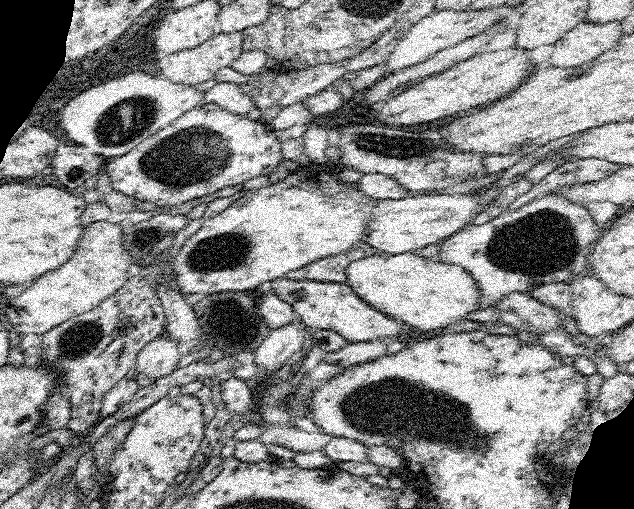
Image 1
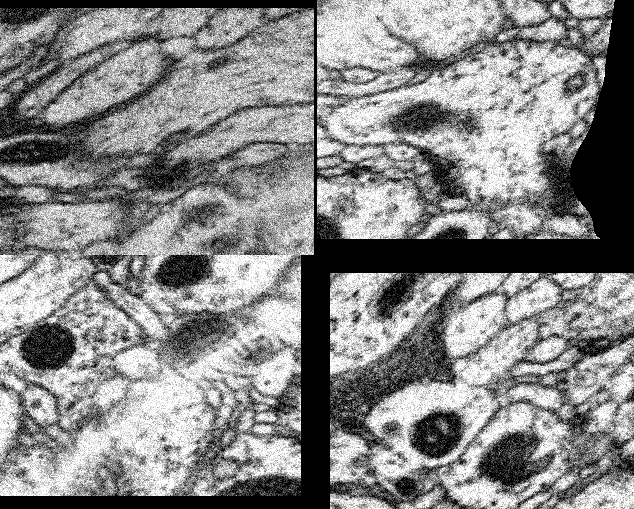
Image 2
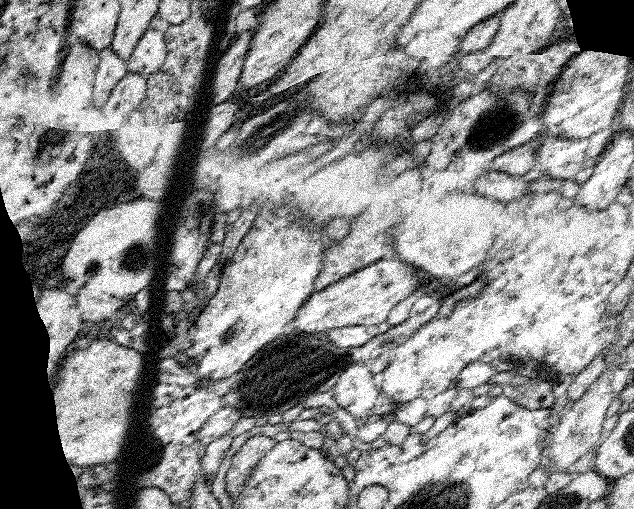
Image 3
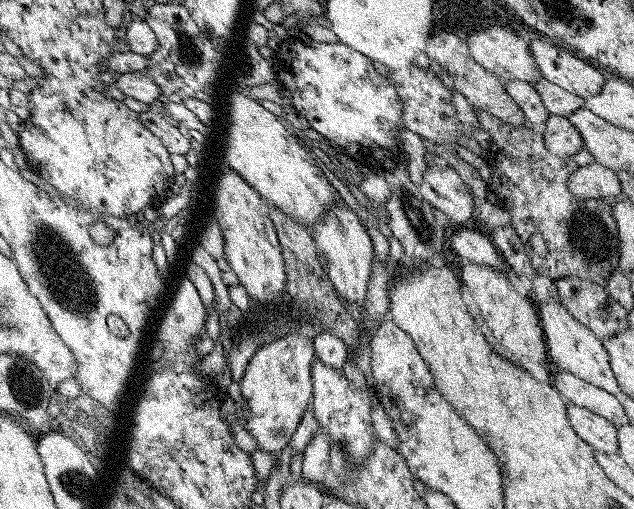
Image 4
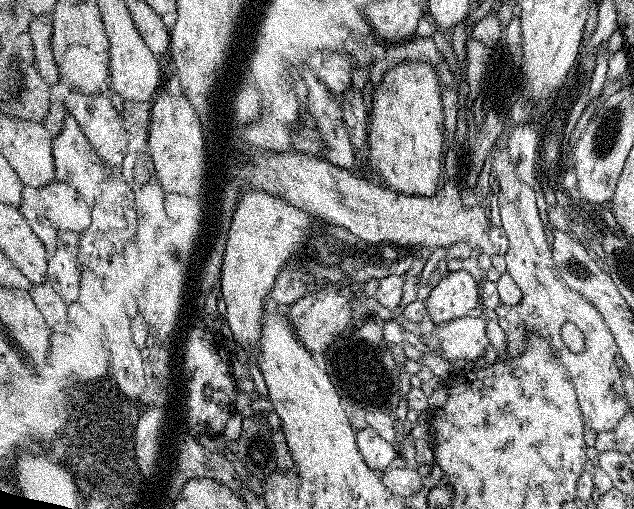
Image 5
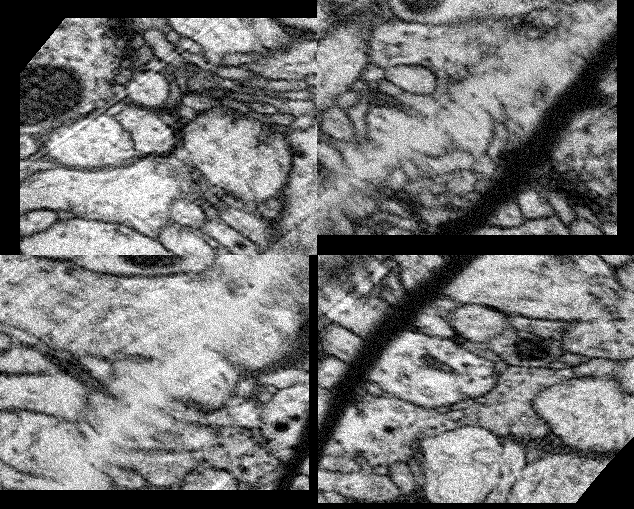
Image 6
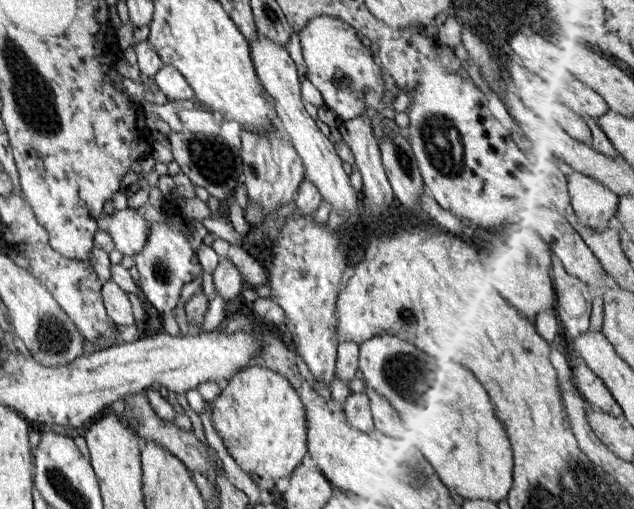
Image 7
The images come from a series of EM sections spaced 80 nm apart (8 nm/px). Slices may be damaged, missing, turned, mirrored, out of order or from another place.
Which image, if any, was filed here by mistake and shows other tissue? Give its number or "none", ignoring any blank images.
none

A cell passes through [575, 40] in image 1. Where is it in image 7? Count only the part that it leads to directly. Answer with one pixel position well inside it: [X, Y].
[617, 434]

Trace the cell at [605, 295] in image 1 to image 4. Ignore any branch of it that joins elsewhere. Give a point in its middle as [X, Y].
[300, 505]

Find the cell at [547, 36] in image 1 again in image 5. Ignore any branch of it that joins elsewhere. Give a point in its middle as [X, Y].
[149, 25]

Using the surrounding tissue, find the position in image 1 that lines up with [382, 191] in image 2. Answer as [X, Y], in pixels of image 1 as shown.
[354, 492]

